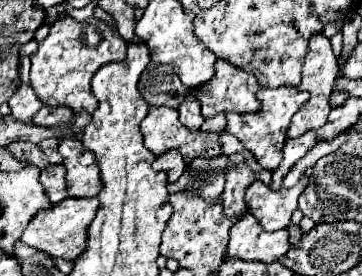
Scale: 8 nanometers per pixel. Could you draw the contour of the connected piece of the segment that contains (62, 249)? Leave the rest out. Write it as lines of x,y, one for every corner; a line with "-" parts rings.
67,198
65,202
59,202
59,204
51,206
49,210
41,210
41,214
37,214
37,218
33,218
33,222
27,226
21,242
27,246
33,246
37,250
43,250
51,256
75,260
87,248
87,230
97,214
97,208
99,208
97,198
87,198
87,200
85,198

